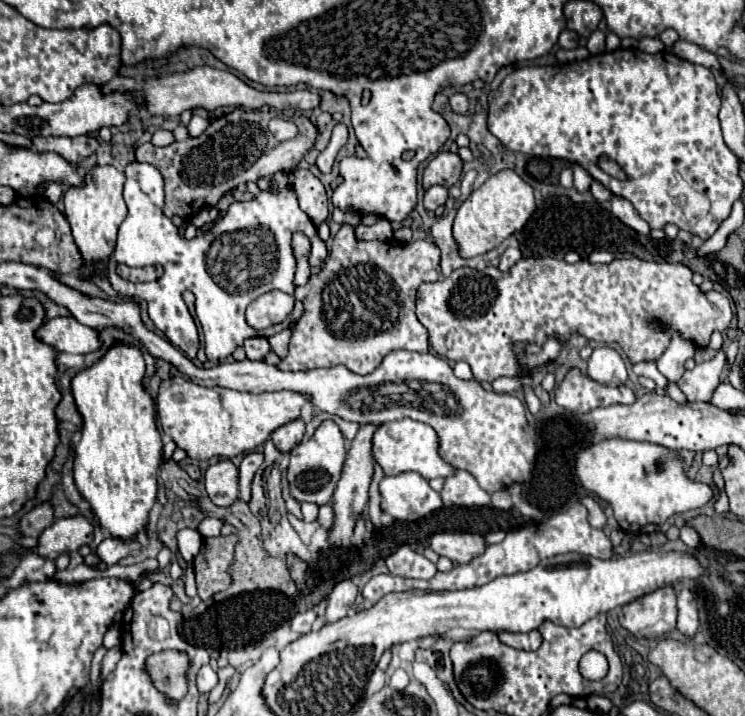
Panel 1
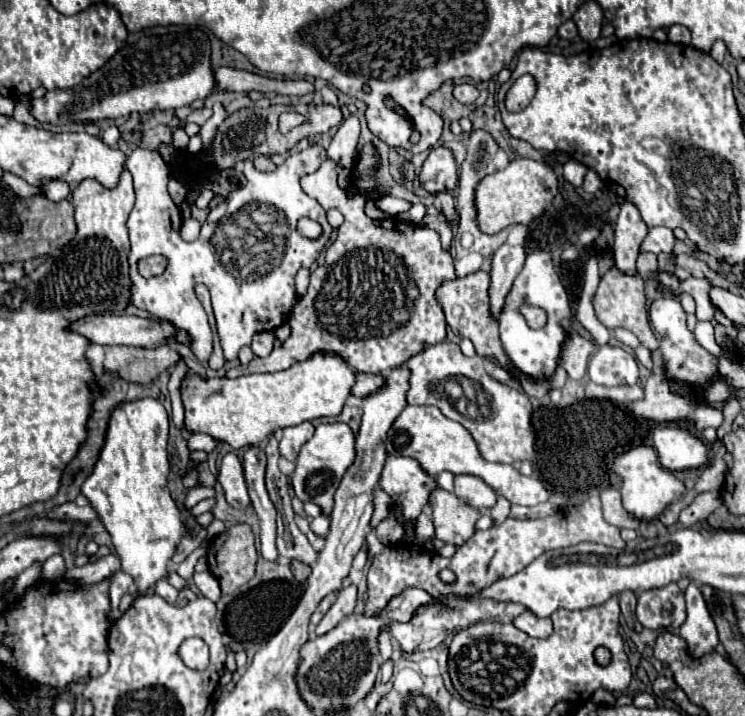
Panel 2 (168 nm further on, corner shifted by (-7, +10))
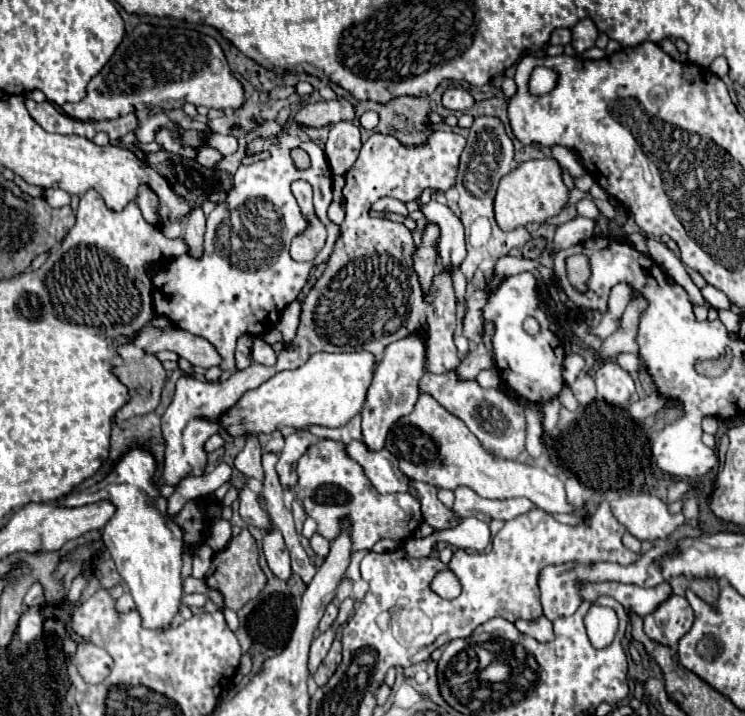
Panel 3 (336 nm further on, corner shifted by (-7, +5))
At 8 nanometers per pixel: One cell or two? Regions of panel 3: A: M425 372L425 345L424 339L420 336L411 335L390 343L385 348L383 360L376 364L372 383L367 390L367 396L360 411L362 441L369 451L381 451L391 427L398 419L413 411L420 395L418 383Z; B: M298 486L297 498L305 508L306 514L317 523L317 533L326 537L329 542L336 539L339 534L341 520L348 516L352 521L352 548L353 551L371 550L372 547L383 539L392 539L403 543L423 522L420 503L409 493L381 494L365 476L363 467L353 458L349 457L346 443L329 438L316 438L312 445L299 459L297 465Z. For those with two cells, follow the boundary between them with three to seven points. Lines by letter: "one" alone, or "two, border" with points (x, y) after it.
A: one
B: one

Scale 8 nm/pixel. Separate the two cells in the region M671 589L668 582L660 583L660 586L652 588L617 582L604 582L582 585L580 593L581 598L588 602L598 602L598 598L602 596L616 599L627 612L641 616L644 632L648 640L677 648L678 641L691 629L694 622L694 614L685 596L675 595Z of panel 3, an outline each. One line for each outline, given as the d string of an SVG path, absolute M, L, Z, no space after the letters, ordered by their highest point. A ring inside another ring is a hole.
M617 582L589 583L581 586L581 598L588 602L598 602L602 596L616 599L627 612L636 613L644 618L659 607L669 595L672 588L668 582L660 583L660 586L645 588L633 584Z
M672 593L642 620L648 640L677 648L678 641L691 629L694 614L685 596Z

